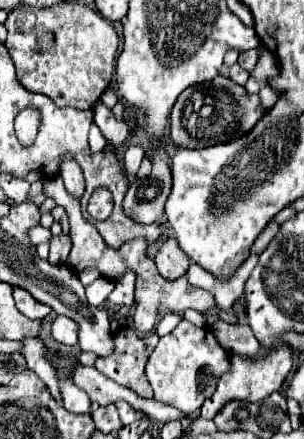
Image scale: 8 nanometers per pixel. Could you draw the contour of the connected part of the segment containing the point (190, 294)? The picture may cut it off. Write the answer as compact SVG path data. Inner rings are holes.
M53 175L49 179L45 179L45 195L47 197L53 197L57 205L63 205L67 209L67 215L69 215L69 223L71 223L71 239L73 239L73 249L67 257L67 267L73 269L73 271L81 271L81 269L87 269L87 267L93 267L97 269L103 277L111 277L111 279L119 279L123 277L127 271L135 271L137 275L137 285L135 285L135 291L137 291L137 313L133 315L133 321L135 321L135 327L137 331L141 333L149 333L153 331L155 323L157 323L157 317L161 311L173 311L173 313L183 313L185 309L197 309L197 311L205 311L209 307L215 305L213 301L213 295L205 289L197 289L193 285L187 283L187 278L182 276L175 281L167 281L163 279L157 269L155 269L155 263L153 259L147 255L147 239L133 239L133 241L127 241L123 243L119 249L113 249L109 247L103 237L99 235L99 231L95 231L95 225L87 223L87 219L83 219L81 215L81 207L79 207L79 201L73 199L65 187L63 187L63 179L59 179L59 175Z

